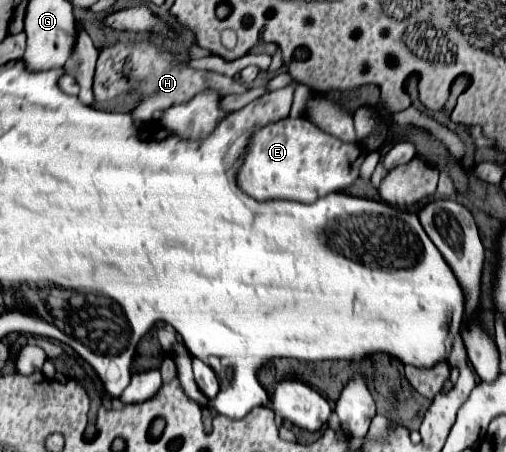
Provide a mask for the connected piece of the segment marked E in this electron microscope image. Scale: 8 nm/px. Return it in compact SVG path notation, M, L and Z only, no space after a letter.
M285 118L255 130L235 182L253 200L295 200L311 204L317 198L345 190L359 178L359 168L367 156L363 144L345 144L317 130L307 118Z

